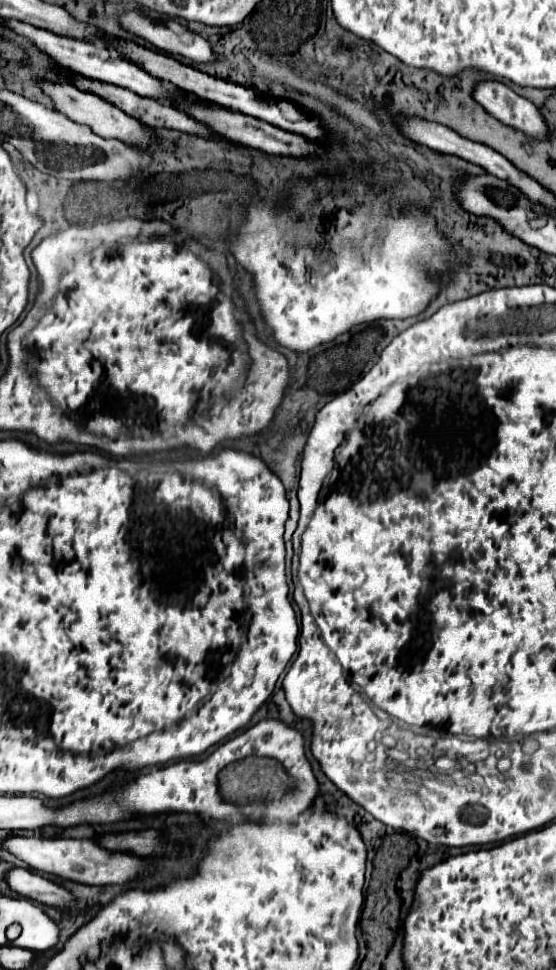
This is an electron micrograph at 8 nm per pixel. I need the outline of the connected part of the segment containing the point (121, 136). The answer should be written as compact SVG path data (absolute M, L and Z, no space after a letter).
M38 80L38 86L52 100L52 104L58 112L64 112L74 122L82 122L82 124L90 126L102 138L118 138L118 140L124 140L124 142L136 142L142 148L152 144L150 134L144 130L144 126L136 118L124 114L116 106L112 106L112 104L104 102L102 98L98 98L96 94L80 92L78 88L74 88L70 84L56 84L56 82L48 82L48 80Z

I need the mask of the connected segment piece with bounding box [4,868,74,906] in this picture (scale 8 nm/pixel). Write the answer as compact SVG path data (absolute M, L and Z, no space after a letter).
M12 868L4 874L4 880L10 890L18 892L24 898L30 898L38 904L46 906L70 906L72 896L52 880L40 876L38 872L32 872L28 868Z

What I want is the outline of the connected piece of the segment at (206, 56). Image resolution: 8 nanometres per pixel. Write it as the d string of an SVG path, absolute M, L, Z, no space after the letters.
M134 10L124 14L120 22L126 30L132 30L134 34L142 36L162 52L180 54L192 62L204 62L204 64L218 60L218 54L212 52L212 46L208 40L178 26L178 22L174 20L152 22L150 18L144 18L138 10Z

